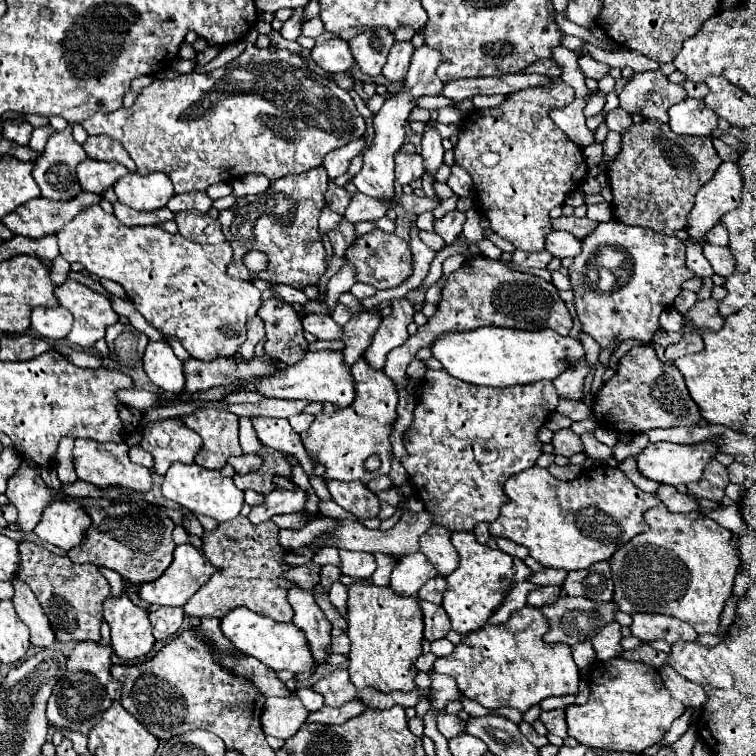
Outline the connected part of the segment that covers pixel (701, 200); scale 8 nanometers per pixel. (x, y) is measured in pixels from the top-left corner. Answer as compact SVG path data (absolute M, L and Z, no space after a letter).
M738 161L722 163L714 179L700 187L696 193L696 203L688 215L688 235L690 239L704 237L712 225L716 225L728 211L740 205L740 195L744 189L744 177Z

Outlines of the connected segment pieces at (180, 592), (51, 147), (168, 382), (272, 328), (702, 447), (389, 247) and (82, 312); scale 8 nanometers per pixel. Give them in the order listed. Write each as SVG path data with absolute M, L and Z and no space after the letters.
M190 543L178 545L174 551L174 561L168 567L168 571L164 571L162 577L158 577L156 581L144 583L140 585L140 599L146 603L154 603L154 605L170 605L170 607L182 607L190 595L194 595L218 569L200 553L200 549L196 549Z
M70 125L50 135L46 149L34 161L34 179L48 199L72 199L82 189L76 177L76 165L86 159L82 145L74 141Z
M150 341L142 363L150 381L162 391L174 395L184 391L184 363L174 355L166 341Z
M266 299L260 305L258 317L266 325L264 351L270 357L294 365L306 355L308 341L304 339L302 321L290 303Z
M716 437L706 439L704 443L694 443L694 445L678 445L678 443L650 443L638 457L638 471L654 479L658 483L666 485L680 485L680 483L692 483L698 481L700 475L704 475L704 467L708 465L710 459L714 459L720 451L720 441Z
M370 231L366 235L360 235L352 247L346 251L346 259L356 267L358 275L356 279L368 285L374 285L376 289L390 289L396 285L402 285L412 275L412 251L408 241L400 239L396 233L384 233L384 231Z
M66 279L54 293L60 305L74 315L74 325L66 339L78 347L92 347L104 337L106 327L118 321L118 313L110 307L110 301L86 285Z

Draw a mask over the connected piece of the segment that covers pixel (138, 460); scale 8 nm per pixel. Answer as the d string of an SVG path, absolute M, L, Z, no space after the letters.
M142 447L130 449L130 459L132 459L132 463L136 463L136 465L144 465L146 469L152 469L152 465L154 465L152 455L150 455L148 451L144 451Z

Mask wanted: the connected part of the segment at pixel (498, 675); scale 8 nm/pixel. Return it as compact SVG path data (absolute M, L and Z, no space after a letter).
M526 605L514 611L506 623L486 623L464 635L448 657L438 657L434 661L434 671L454 677L464 697L488 709L514 707L524 713L550 695L576 695L580 675L572 651L566 643L546 643L542 639L546 631L550 631L546 615Z

